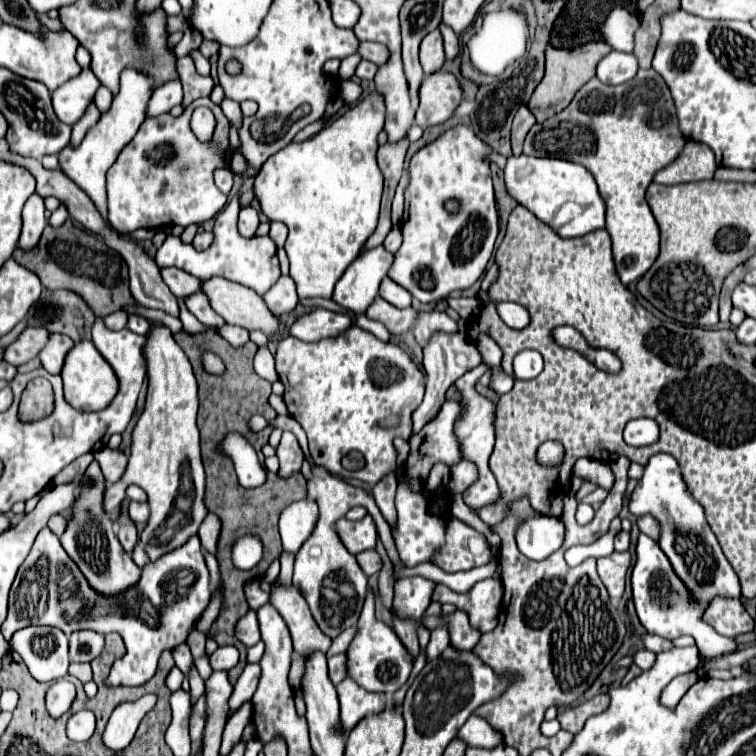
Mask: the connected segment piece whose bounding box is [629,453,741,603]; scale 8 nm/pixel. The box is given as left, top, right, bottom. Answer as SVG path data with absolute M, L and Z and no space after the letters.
M657 453L649 459L643 477L631 495L629 511L637 517L651 515L659 523L659 547L699 603L709 603L715 595L741 597L739 577L725 559L719 541L705 519L703 505L691 495L687 483L683 483L679 463L671 455Z

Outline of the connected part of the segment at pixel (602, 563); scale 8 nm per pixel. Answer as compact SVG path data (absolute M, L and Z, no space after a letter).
M629 551L613 553L613 555L601 557L597 561L597 571L599 571L599 577L605 583L609 595L611 595L611 603L619 603L619 599L623 597L629 565L631 565L631 553Z

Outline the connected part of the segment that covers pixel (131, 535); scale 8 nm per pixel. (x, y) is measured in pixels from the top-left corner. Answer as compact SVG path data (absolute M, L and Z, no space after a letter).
M125 499L125 501L123 501L123 509L121 509L121 519L119 519L119 541L121 541L123 549L125 549L129 555L133 555L133 547L137 545L139 535L137 535L137 529L135 529L135 525L133 525L133 521L131 521L129 515L127 515L127 505L129 505L129 501Z

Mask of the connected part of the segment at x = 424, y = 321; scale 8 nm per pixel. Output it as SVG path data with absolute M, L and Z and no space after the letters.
M377 297L373 301L373 305L367 309L365 315L369 319L373 319L373 321L381 321L389 329L389 333L393 333L393 335L413 331L415 341L421 347L425 347L425 343L429 341L431 333L435 333L435 331L446 333L458 331L457 322L449 317L447 313L417 311L413 307L397 309L397 307L393 307L391 303L387 303L381 297Z

